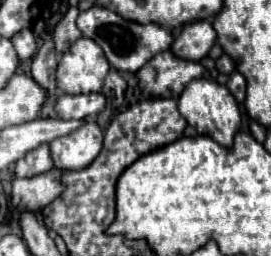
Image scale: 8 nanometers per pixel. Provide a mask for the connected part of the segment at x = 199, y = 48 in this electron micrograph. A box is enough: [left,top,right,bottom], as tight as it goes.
[171,21,217,61]

